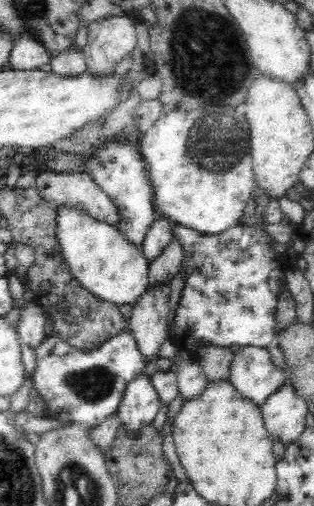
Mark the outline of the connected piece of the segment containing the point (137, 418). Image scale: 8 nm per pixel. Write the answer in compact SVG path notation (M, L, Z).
M142 374L126 386L117 417L127 434L140 433L142 428L152 423L162 406L150 379L150 376Z

